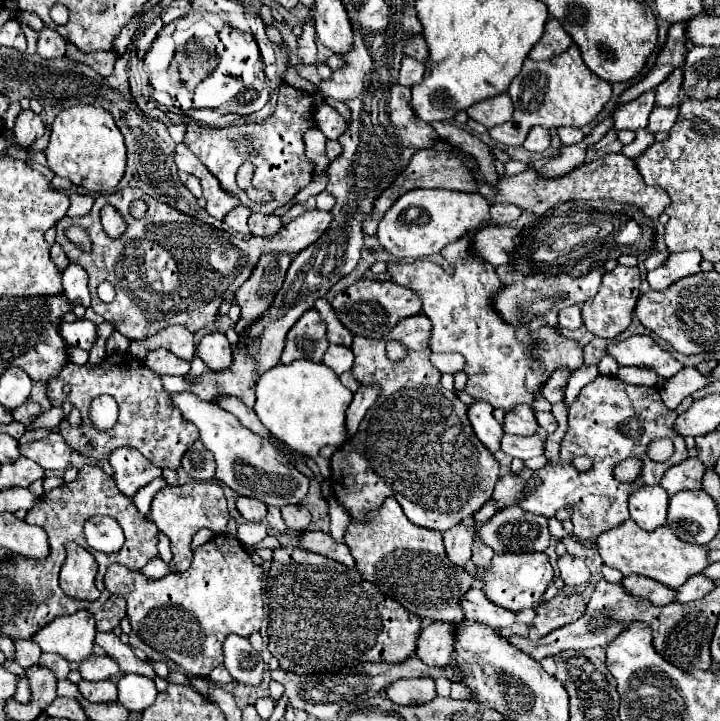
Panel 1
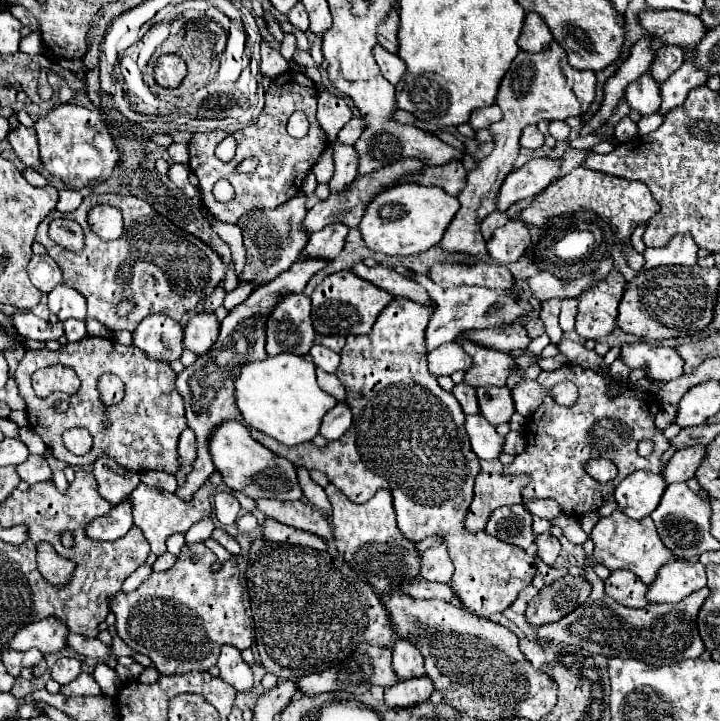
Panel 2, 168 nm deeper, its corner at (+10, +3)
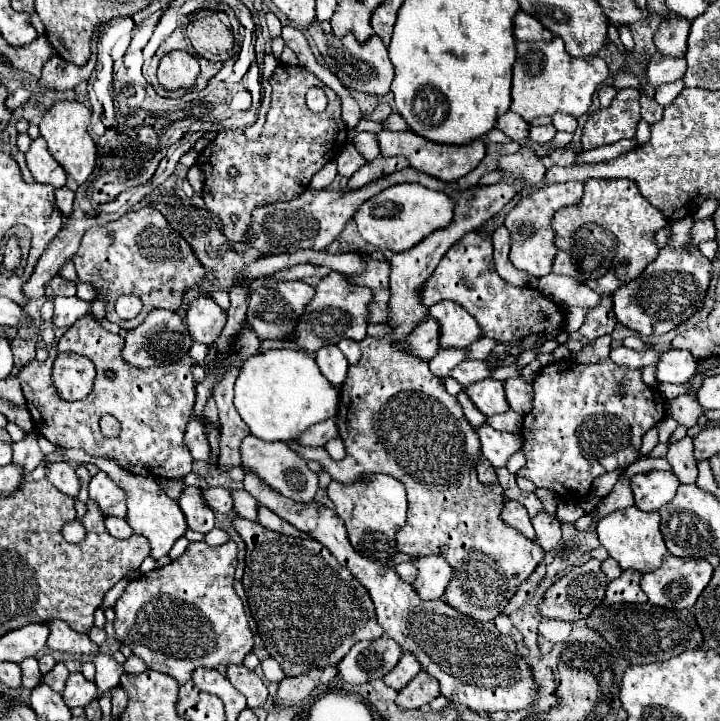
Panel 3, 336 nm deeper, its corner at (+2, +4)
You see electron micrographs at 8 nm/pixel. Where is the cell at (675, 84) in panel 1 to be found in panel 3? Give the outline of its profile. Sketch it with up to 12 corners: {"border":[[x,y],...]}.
{"border":[[668,16],[654,34],[660,54],[684,56],[690,20]]}

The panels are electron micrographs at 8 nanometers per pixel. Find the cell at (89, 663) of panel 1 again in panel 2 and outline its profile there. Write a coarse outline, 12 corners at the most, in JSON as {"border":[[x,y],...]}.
{"border":[[62,657],[52,667],[52,679],[60,685],[82,673],[82,661]]}

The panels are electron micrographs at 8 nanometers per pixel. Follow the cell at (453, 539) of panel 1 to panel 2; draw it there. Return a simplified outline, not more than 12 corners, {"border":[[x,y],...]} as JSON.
{"border":[[444,541],[422,553],[420,575],[450,583],[454,565]]}

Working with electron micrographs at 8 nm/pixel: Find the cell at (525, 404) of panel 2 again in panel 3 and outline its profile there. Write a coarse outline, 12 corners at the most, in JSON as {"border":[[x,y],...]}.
{"border":[[522,376],[506,378],[508,406],[518,414],[530,412],[532,386]]}

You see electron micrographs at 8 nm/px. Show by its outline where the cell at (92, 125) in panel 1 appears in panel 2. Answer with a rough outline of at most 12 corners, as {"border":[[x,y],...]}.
{"border":[[98,111],[38,119],[40,161],[72,189],[104,183],[118,149]]}

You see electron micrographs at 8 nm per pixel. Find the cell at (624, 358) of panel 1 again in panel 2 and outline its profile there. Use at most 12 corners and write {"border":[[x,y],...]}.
{"border":[[622,343],[620,359],[648,379],[672,381],[682,359],[670,347]]}

